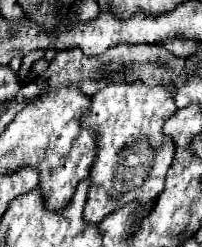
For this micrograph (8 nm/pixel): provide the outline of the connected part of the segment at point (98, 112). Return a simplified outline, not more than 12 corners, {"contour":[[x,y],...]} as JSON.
{"contour":[[106,83],[84,219],[154,207],[176,153],[172,83]]}

